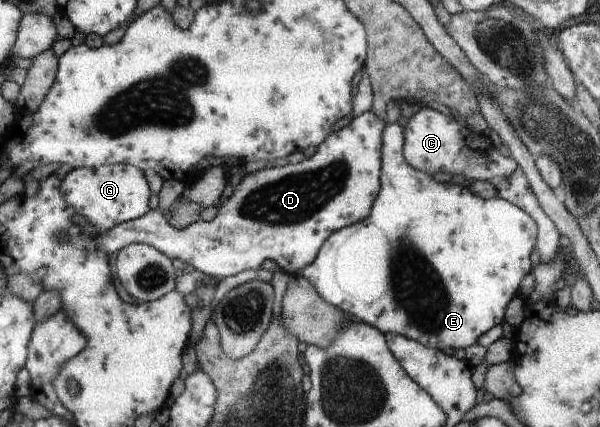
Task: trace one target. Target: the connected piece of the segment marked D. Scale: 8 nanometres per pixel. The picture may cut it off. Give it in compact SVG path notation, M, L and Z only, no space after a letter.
M371 111L364 112L361 116L356 116L352 121L350 121L345 127L342 127L337 132L332 132L327 136L327 138L317 147L317 151L310 158L305 158L300 163L297 164L287 164L286 166L281 166L281 168L275 168L275 170L265 170L261 169L255 173L246 174L241 178L239 184L235 186L232 196L223 204L219 206L217 216L211 221L197 221L189 226L182 229L177 229L172 227L167 219L158 210L150 210L139 218L124 222L123 224L118 224L113 228L109 229L109 232L103 232L103 234L97 232L93 235L93 244L97 250L105 252L107 256L119 252L122 248L129 246L131 243L145 243L155 247L159 252L163 252L170 259L179 259L191 266L194 266L196 271L202 272L207 276L212 276L218 280L223 279L227 276L235 276L239 272L247 272L247 270L259 270L264 264L265 260L273 260L277 266L279 266L282 272L290 274L299 274L301 270L304 270L306 266L313 264L315 258L317 258L319 249L323 242L325 242L331 234L337 230L346 226L351 226L356 222L361 222L364 218L367 218L371 214L371 207L375 198L377 198L377 192L380 189L380 172L381 172L381 136L383 136L383 128L386 126L386 121L377 118L375 114Z

